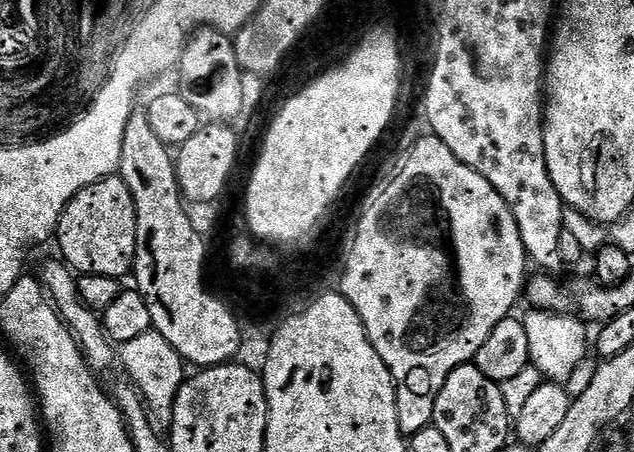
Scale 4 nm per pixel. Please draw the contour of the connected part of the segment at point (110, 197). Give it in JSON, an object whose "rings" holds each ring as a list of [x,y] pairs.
{"rings":[[[118,175],[102,177],[97,183],[82,189],[65,207],[59,220],[57,242],[62,260],[76,274],[92,273],[106,277],[126,278],[135,263],[137,219],[129,187]]]}

